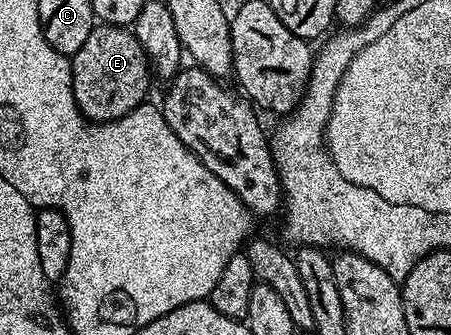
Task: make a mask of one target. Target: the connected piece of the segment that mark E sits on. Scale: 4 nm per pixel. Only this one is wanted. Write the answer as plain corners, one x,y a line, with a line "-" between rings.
98,23
87,34
87,42
71,58
73,93
81,115
90,122
123,118
146,103
149,92
149,57
128,27

